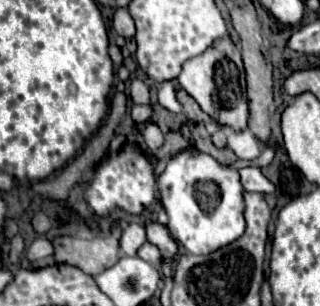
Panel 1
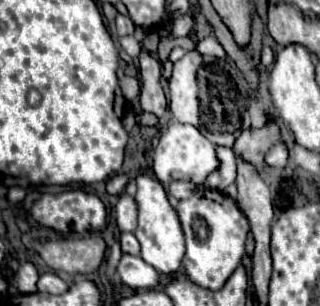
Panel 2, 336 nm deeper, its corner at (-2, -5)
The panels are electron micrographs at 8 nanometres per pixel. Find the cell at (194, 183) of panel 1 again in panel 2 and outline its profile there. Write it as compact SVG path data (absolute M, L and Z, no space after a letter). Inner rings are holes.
M198 188L188 200L180 200L176 212L186 236L186 254L182 260L186 274L198 286L220 290L232 270L236 270L236 266L242 262L244 242L250 230L248 220L232 198L224 196L222 192L212 192L208 188Z

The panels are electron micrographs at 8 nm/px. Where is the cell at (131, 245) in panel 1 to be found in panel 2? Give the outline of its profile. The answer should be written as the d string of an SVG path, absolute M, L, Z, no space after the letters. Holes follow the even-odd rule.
M122 194L116 204L116 224L120 232L134 232L136 230L136 202L128 194Z

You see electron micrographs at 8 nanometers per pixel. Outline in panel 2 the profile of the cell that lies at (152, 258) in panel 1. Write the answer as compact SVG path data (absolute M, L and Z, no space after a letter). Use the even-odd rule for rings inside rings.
M122 234L120 236L120 244L122 244L122 252L134 254L134 256L140 254L140 244L138 244L138 240L136 240L134 234Z

